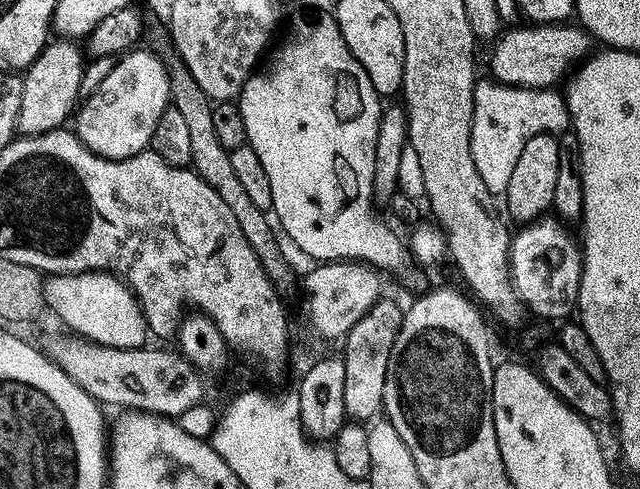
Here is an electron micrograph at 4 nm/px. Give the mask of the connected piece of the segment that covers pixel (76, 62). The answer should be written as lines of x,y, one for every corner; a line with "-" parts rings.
52,40
40,51
40,55
23,71
22,108
18,108
17,131
21,135
45,134
59,130
73,117
81,101
80,81
86,65
85,55
75,41

